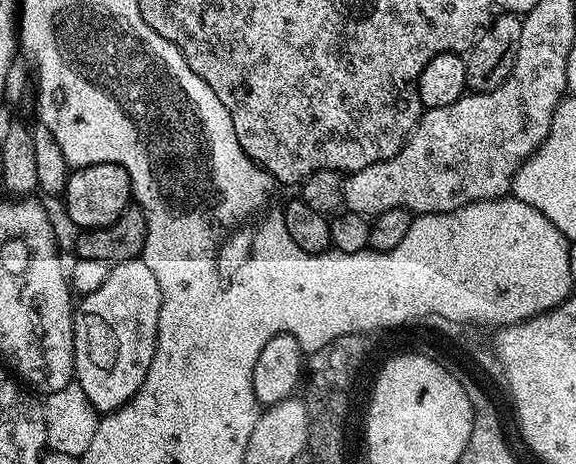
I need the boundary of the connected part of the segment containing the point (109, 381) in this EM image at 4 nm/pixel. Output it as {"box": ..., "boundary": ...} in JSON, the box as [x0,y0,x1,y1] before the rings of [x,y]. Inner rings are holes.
{"box":[73,259,160,415],"boundary":[[[140,259],[137,261],[120,261],[110,266],[110,274],[108,279],[104,279],[104,284],[97,291],[85,294],[81,298],[82,302],[77,302],[74,311],[74,375],[73,380],[84,391],[84,395],[88,399],[88,403],[100,415],[107,413],[115,413],[121,405],[126,405],[136,395],[136,391],[140,391],[140,387],[144,383],[144,379],[148,375],[148,367],[152,367],[152,355],[158,346],[158,324],[160,323],[160,283],[156,283],[156,275],[152,275],[152,270],[148,267],[148,263],[144,263]]]}

